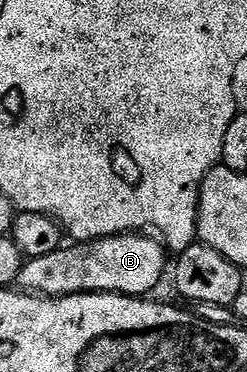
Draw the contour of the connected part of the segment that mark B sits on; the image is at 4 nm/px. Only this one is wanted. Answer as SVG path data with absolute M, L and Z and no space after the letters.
M148 233L111 235L105 239L91 239L89 243L76 241L61 246L54 253L27 260L19 271L16 283L27 294L43 298L87 295L98 291L144 297L147 291L159 285L164 275L164 266L170 263L167 257L163 242Z

